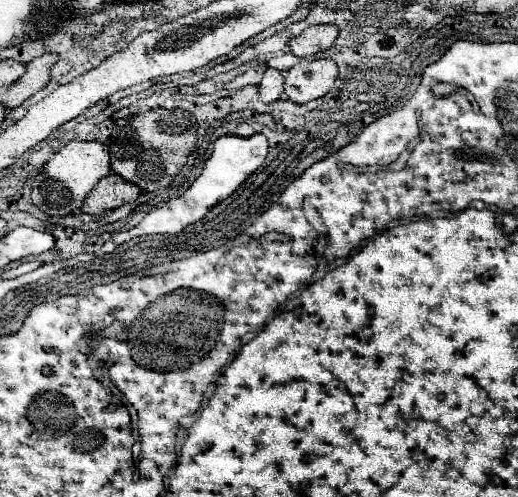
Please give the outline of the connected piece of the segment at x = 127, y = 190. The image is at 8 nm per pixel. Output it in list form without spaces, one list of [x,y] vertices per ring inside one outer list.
[[[111,173],[93,187],[93,191],[85,199],[85,205],[81,207],[81,211],[89,213],[89,215],[101,215],[101,213],[117,209],[125,203],[131,203],[137,197],[139,197],[137,185],[131,185],[123,177]]]

